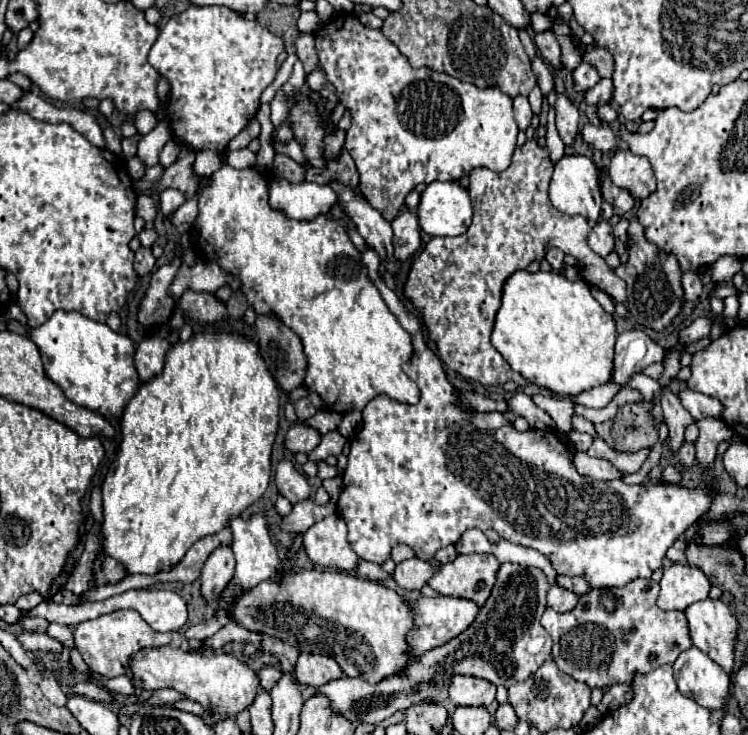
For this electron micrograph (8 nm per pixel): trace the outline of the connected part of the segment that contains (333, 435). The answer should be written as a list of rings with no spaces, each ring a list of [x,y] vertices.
[[[328,432],[328,434],[324,434],[322,436],[322,442],[308,454],[308,460],[312,460],[314,464],[318,464],[318,462],[322,462],[325,460],[329,455],[333,455],[335,457],[340,455],[342,452],[342,434],[340,432]]]

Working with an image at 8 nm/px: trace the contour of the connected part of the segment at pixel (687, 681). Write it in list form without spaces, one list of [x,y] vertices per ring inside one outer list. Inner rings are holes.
[[[696,646],[684,650],[674,662],[678,690],[704,708],[720,708],[728,700],[728,674]]]

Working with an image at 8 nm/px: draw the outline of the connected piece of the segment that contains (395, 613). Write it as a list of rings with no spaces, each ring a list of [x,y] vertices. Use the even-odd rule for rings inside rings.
[[[298,570],[284,578],[274,578],[262,582],[256,588],[248,590],[238,598],[230,610],[234,622],[246,626],[248,630],[280,638],[292,646],[298,646],[300,652],[328,654],[332,656],[342,672],[352,678],[362,678],[368,684],[378,684],[388,676],[404,672],[412,660],[412,648],[406,640],[406,634],[414,628],[414,612],[408,602],[396,592],[378,582],[358,578],[346,572],[336,570]]]

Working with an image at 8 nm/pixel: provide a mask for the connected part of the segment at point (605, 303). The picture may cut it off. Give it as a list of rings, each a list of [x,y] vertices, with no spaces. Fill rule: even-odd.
[[[592,288],[592,296],[602,304],[602,308],[604,308],[608,314],[614,316],[614,302],[612,302],[612,298],[610,298],[606,292],[602,292],[602,290],[598,290],[598,288]]]

